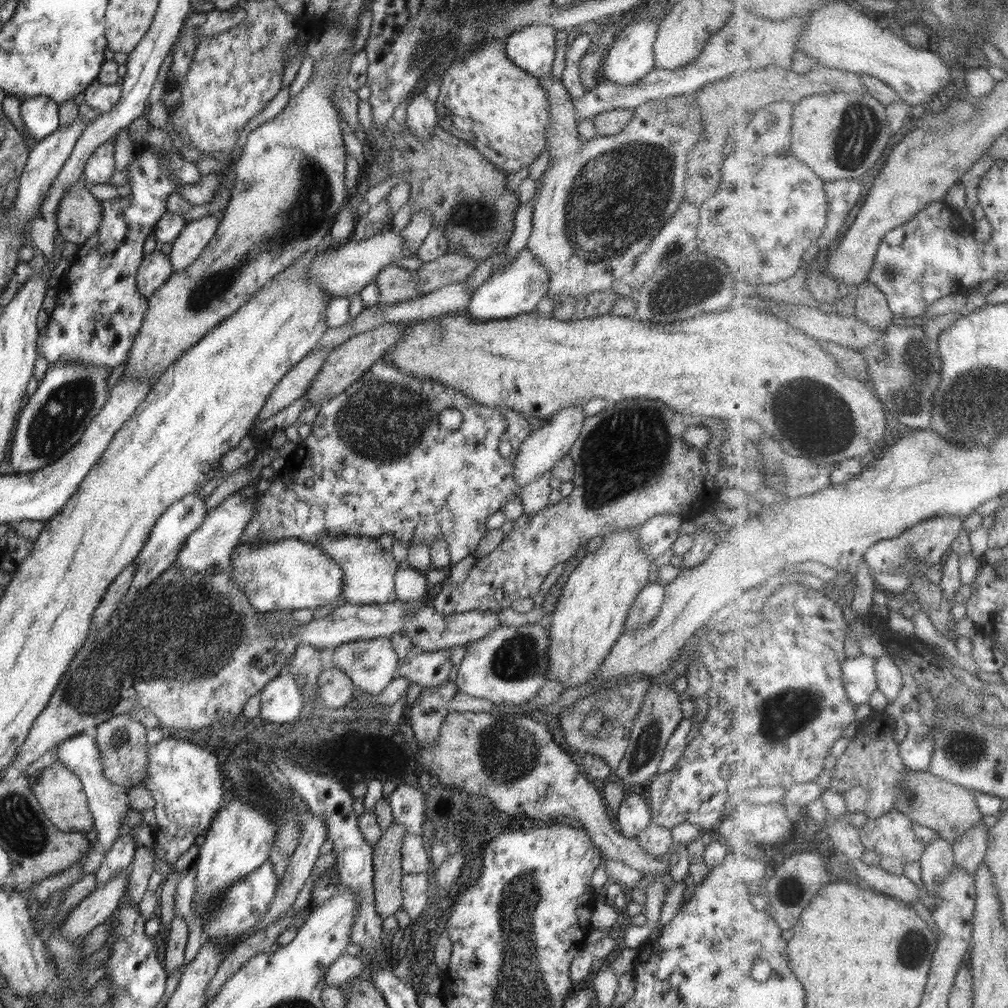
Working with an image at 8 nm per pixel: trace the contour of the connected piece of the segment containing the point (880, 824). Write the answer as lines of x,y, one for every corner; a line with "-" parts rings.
901,810
868,820
861,828
867,850
880,853
882,858
901,858
910,864
921,862
928,844
918,836
915,822

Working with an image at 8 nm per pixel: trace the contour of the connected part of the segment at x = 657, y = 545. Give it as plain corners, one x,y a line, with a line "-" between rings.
657,514
638,527
640,549
655,559
673,547
679,538
682,516

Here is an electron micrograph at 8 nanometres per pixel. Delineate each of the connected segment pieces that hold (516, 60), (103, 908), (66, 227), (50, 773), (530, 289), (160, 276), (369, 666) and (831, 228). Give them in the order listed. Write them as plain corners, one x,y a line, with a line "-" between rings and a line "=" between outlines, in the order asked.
530,25
503,38
506,57
518,68
535,77
552,70
556,54
557,31
548,25
=
130,868
120,870
118,875
108,879
106,885
97,887
83,902
78,903
60,925
60,937
78,941
84,939
98,924
108,922
127,892
129,878
=
77,183
60,199
56,226
63,240
83,245
100,226
102,209
84,185
=
58,761
27,776
32,792
52,824
64,832
88,832
93,828
87,794
81,780
=
526,246
511,263
496,269
484,284
472,292
471,300
464,311
471,319
479,321
506,320
519,314
536,312
545,302
549,286
548,269
=
155,250
151,254
144,255
144,260
136,275
136,286
139,293
148,299
148,296
164,286
172,273
170,259
162,251
=
376,637
360,640
351,640
340,644
333,650
334,667
344,672
351,681
363,692
369,694
381,693
394,678
402,660
397,655
391,637
=
861,179
827,181
827,190
828,197
831,198
831,211
826,230
819,240
821,249
828,249
828,246
838,238
850,212
862,198
862,182

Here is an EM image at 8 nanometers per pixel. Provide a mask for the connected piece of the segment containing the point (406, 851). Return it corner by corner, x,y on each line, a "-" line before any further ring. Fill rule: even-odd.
406,831
400,845
400,852
403,875
434,872
428,850
422,845
422,834
417,835

